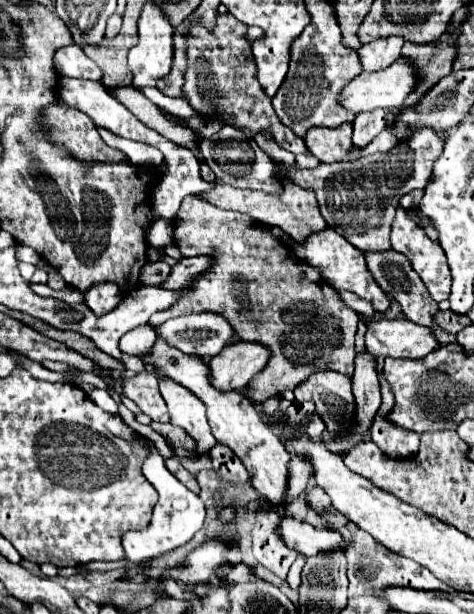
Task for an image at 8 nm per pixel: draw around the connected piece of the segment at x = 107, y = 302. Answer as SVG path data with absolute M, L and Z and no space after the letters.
M99 282L91 286L91 290L83 292L85 304L95 312L95 314L107 314L117 308L121 302L121 290L115 282Z

